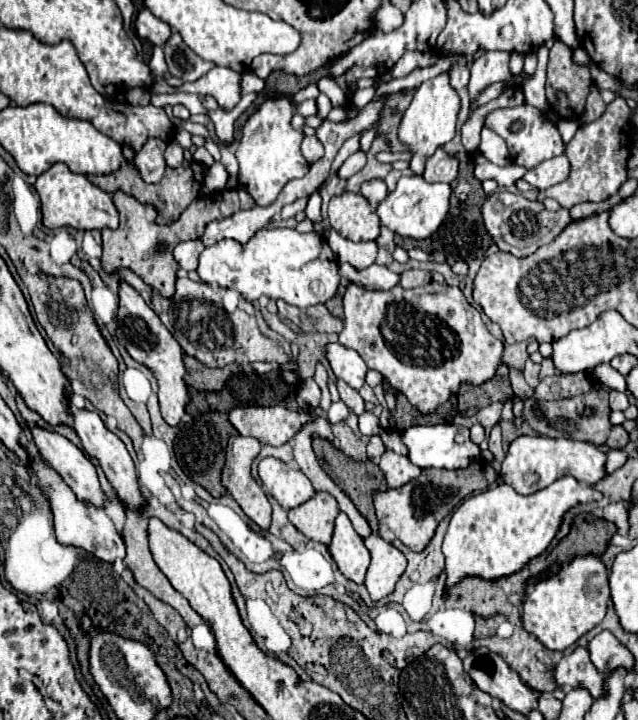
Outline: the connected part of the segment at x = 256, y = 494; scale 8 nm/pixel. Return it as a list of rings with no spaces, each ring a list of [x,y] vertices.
[[[233,436],[229,440],[227,464],[223,470],[223,486],[259,528],[269,530],[271,504],[263,488],[251,476],[251,464],[259,452],[261,442],[257,438]]]

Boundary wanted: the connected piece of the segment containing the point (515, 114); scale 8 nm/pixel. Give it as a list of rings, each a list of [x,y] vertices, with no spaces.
[[[523,104],[517,108],[501,108],[497,112],[491,112],[485,120],[485,126],[491,128],[493,132],[497,132],[507,142],[511,160],[527,170],[539,166],[543,160],[549,160],[549,158],[565,152],[557,126],[539,108],[529,106],[529,104]]]

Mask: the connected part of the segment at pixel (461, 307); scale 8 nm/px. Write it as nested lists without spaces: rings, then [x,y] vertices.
[[[349,284],[343,296],[345,328],[339,334],[339,344],[355,350],[371,370],[381,372],[389,384],[407,396],[407,400],[421,412],[431,414],[439,404],[447,402],[463,382],[481,386],[495,376],[503,356],[503,342],[493,338],[485,328],[481,314],[467,302],[459,288],[441,286],[439,294],[421,294],[417,288],[405,290],[395,286],[387,292],[369,292],[357,284]]]

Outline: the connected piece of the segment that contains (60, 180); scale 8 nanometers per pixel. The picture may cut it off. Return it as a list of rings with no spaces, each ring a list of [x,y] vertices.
[[[53,164],[47,172],[43,172],[35,182],[35,190],[41,198],[43,224],[47,228],[71,226],[75,230],[115,230],[119,226],[119,216],[113,198],[93,186],[85,176],[71,172],[67,164]]]

